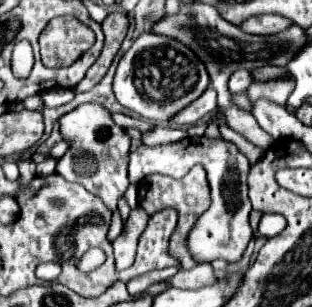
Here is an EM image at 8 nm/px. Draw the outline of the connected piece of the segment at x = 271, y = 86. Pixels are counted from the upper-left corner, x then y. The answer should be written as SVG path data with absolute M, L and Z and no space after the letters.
M290 78L290 80L268 80L266 84L252 82L252 86L248 88L248 98L250 98L250 102L254 102L258 98L266 98L266 100L272 100L276 104L286 104L292 90L294 90L294 78Z

